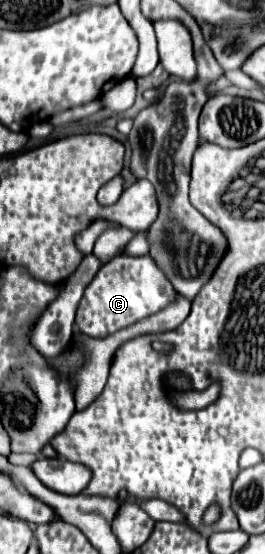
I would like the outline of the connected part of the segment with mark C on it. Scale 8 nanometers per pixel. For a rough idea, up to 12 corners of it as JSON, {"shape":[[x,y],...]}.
{"shape":[[116,256],[86,286],[76,328],[106,338],[176,290],[150,256]]}

